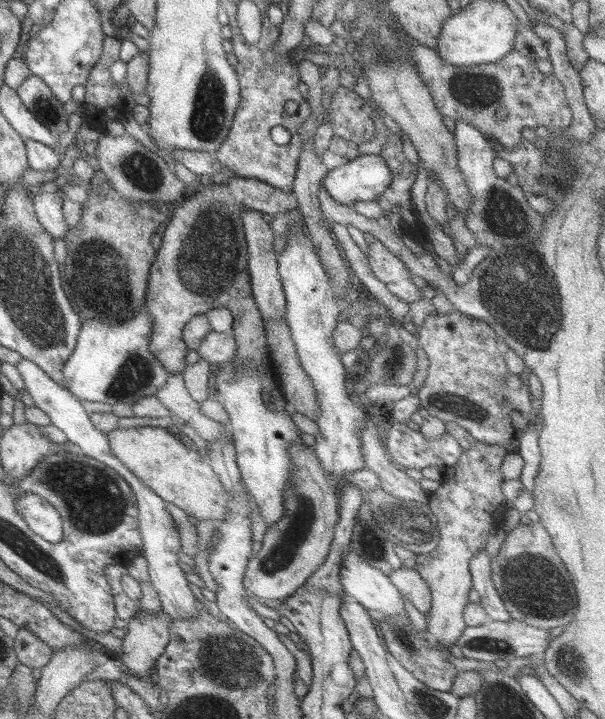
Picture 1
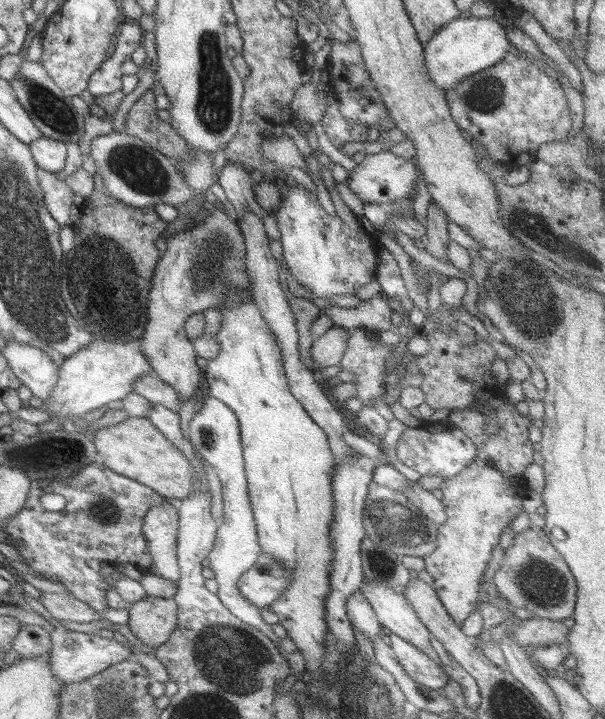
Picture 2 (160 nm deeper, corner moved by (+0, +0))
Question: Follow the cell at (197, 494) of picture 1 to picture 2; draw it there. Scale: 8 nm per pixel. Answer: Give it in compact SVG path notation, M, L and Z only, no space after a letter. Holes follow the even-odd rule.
M126 417L118 424L107 426L91 433L92 444L94 445L96 454L100 457L99 463L109 471L119 473L144 487L151 489L158 495L165 497L171 502L178 502L190 494L192 489L192 472L191 465L187 458L183 457L183 453L175 449L163 434L159 433L152 425L143 417Z

